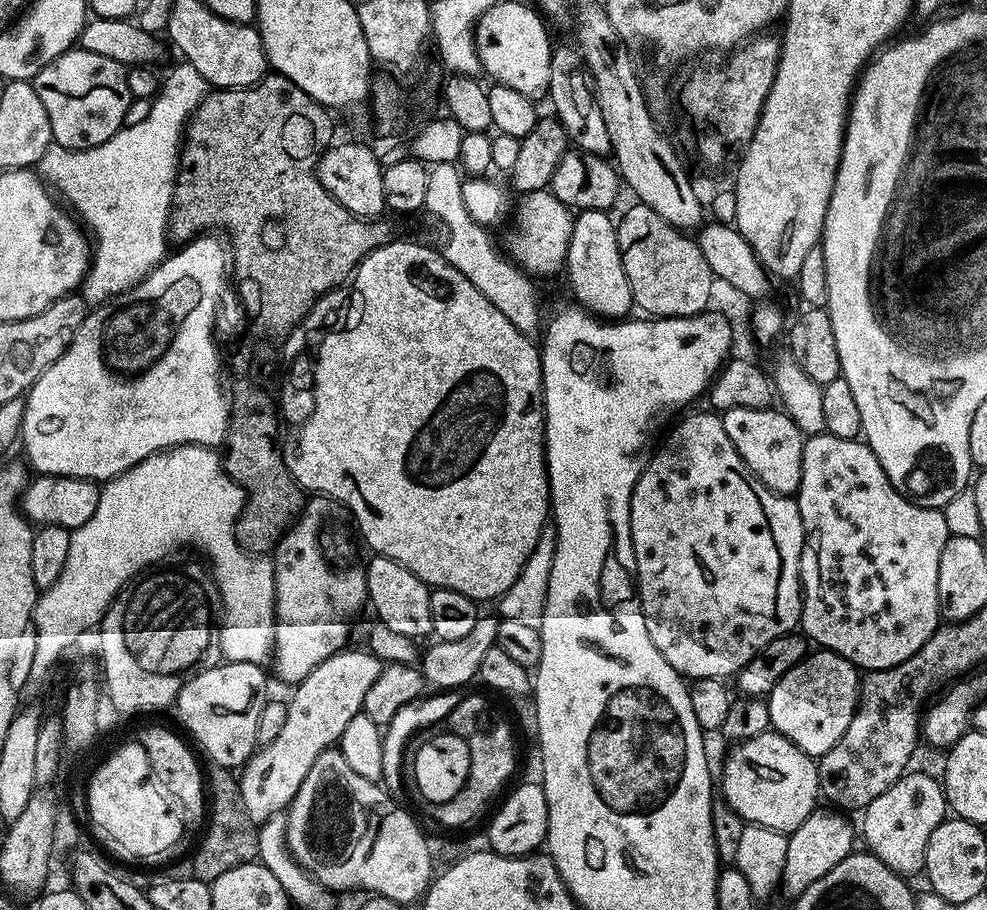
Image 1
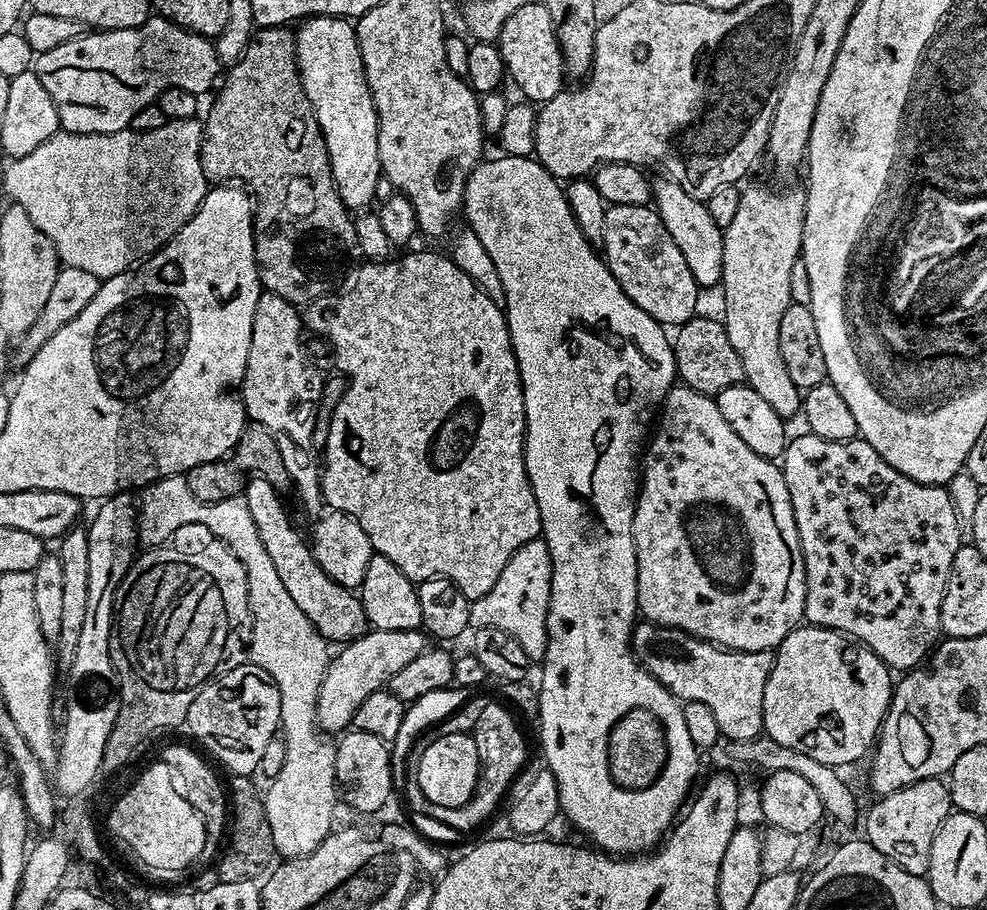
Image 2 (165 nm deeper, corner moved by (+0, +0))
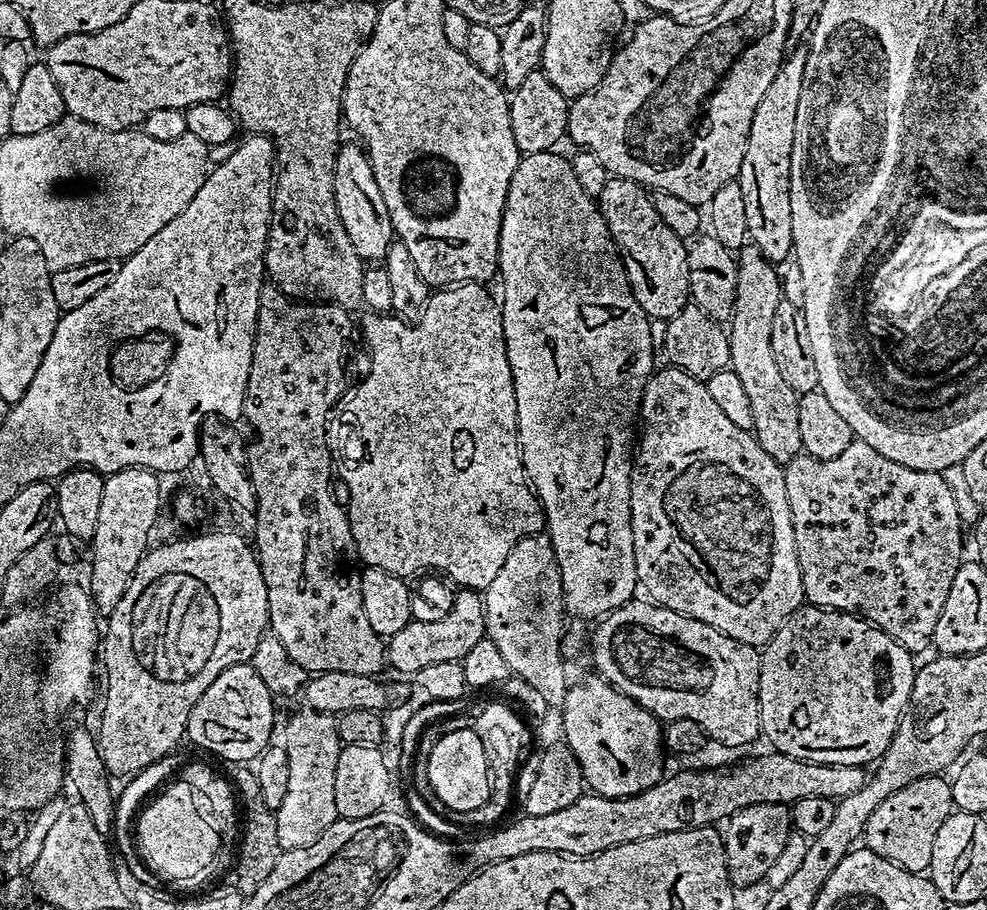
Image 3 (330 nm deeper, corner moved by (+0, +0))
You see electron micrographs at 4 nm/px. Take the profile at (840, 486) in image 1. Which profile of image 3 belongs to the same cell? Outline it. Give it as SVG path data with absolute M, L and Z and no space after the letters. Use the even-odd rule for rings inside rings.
M853 439L852 444L846 446L842 454L838 454L838 458L819 460L813 456L801 454L795 456L790 463L783 465L783 470L805 601L817 608L831 608L833 612L848 612L852 616L860 616L863 620L869 620L875 628L890 634L894 642L906 646L908 652L919 654L919 652L929 651L932 648L934 626L938 626L938 618L942 618L942 606L946 606L946 597L950 594L950 585L954 583L954 574L958 574L958 566L965 555L963 554L964 536L960 533L962 525L958 518L958 506L954 506L954 494L950 494L950 486L946 486L943 475L938 472L914 470L910 466L890 462L886 454L878 454L874 446L866 446L866 442L857 439Z

